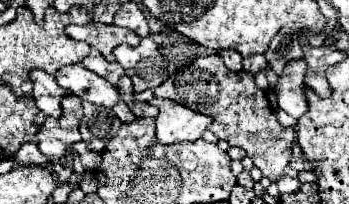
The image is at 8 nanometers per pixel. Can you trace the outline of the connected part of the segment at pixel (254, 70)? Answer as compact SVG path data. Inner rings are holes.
M250 56L244 60L244 70L250 74L258 74L260 70L266 68L266 58L264 56Z

